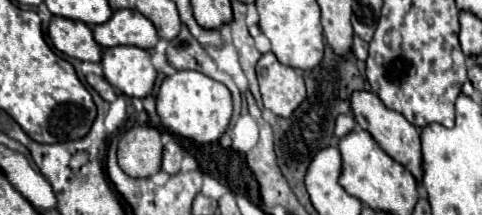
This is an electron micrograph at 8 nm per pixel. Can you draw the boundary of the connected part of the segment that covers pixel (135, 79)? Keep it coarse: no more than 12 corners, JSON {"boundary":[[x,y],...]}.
{"boundary":[[136,46],[102,54],[104,78],[126,96],[150,94],[156,70]]}

